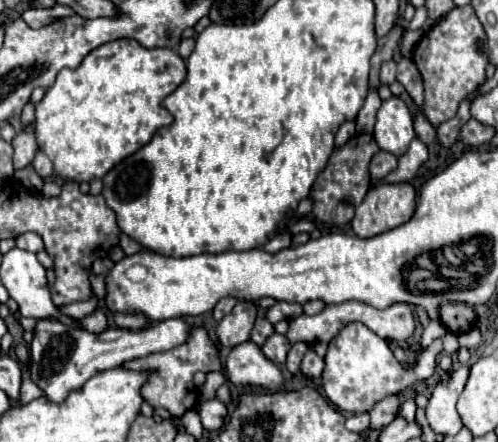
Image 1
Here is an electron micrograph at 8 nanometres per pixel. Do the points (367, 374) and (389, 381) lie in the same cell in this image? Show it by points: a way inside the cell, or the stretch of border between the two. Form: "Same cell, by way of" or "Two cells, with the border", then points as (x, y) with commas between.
Same cell, by way of (379, 386)

